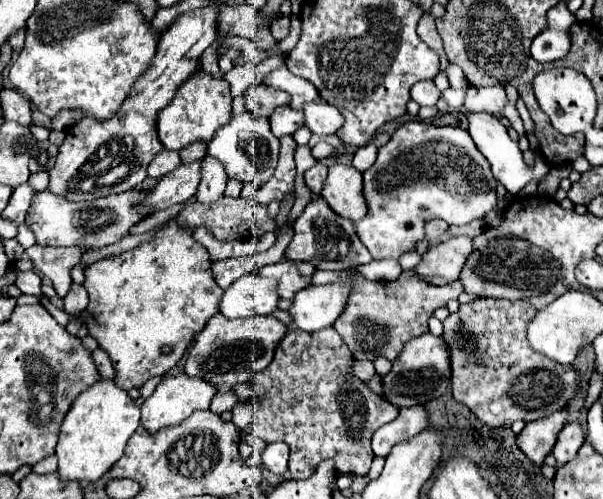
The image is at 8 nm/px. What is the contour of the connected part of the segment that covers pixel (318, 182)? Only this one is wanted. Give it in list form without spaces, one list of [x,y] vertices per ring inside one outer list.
[[[320,161],[304,173],[304,181],[306,181],[306,185],[308,185],[316,195],[322,191],[322,185],[324,185],[326,173],[328,173],[328,167],[326,167],[324,163],[320,163]]]

